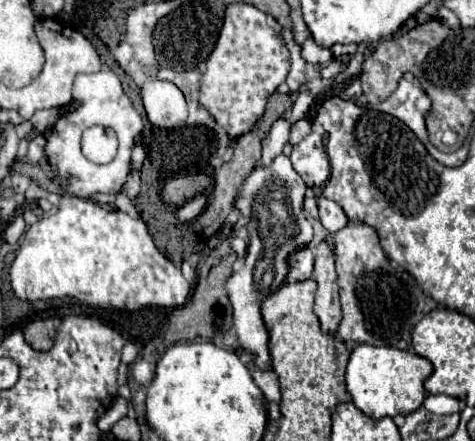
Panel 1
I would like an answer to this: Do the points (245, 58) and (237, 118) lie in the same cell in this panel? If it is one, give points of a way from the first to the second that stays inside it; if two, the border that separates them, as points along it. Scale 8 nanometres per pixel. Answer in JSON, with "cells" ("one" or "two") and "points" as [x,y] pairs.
{"cells":"one","points":[[236,117]]}

